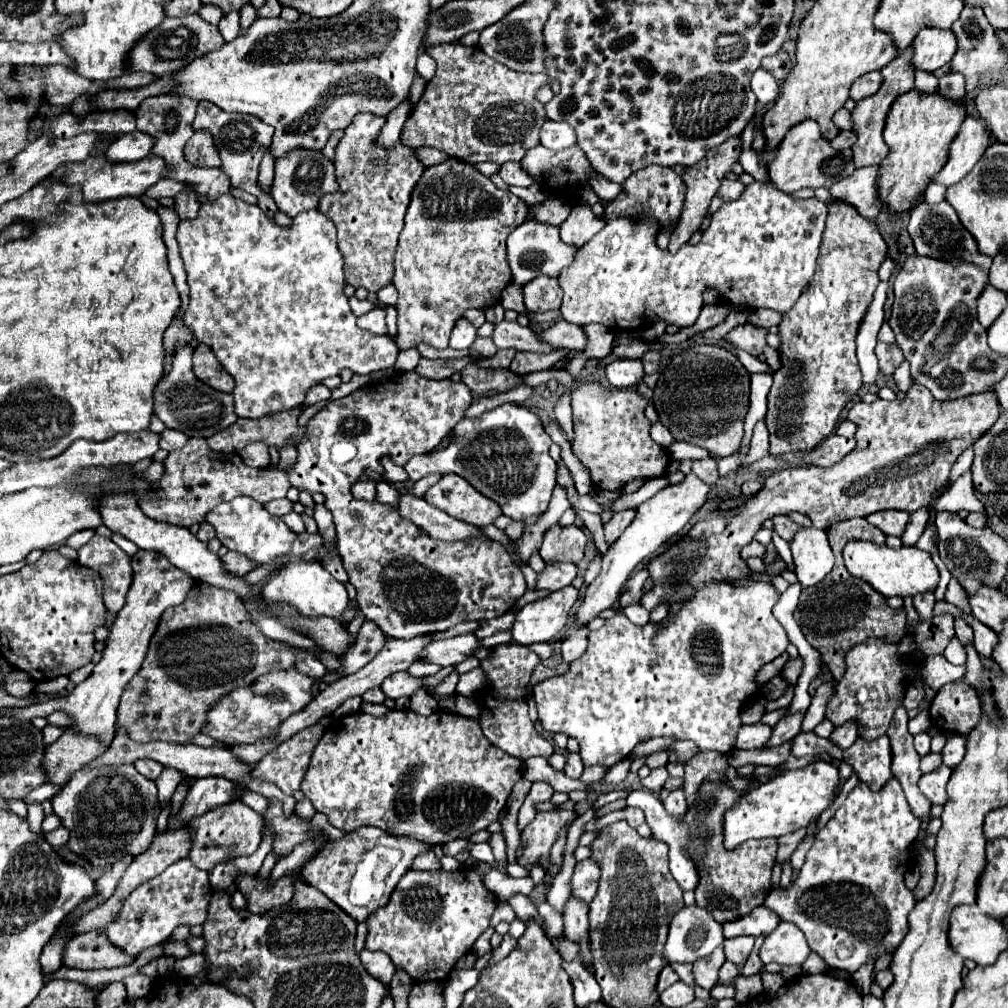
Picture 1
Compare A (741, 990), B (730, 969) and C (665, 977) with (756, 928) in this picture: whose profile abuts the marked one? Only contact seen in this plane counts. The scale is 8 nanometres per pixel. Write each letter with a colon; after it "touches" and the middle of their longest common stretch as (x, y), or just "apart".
A: apart
B: apart
C: apart

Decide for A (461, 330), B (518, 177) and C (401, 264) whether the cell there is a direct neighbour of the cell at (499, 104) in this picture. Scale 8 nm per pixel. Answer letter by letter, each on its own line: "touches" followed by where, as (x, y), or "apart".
A: apart
B: touches (509, 161)
C: touches (460, 160)

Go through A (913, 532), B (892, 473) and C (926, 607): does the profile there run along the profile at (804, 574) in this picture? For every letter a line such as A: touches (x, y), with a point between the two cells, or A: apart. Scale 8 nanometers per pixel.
A: apart
B: touches (819, 528)
C: apart

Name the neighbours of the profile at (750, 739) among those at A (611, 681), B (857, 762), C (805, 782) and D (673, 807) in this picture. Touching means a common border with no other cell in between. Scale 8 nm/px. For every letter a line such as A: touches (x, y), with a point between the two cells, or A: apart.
A: touches (736, 736)
B: apart
C: apart
D: apart

